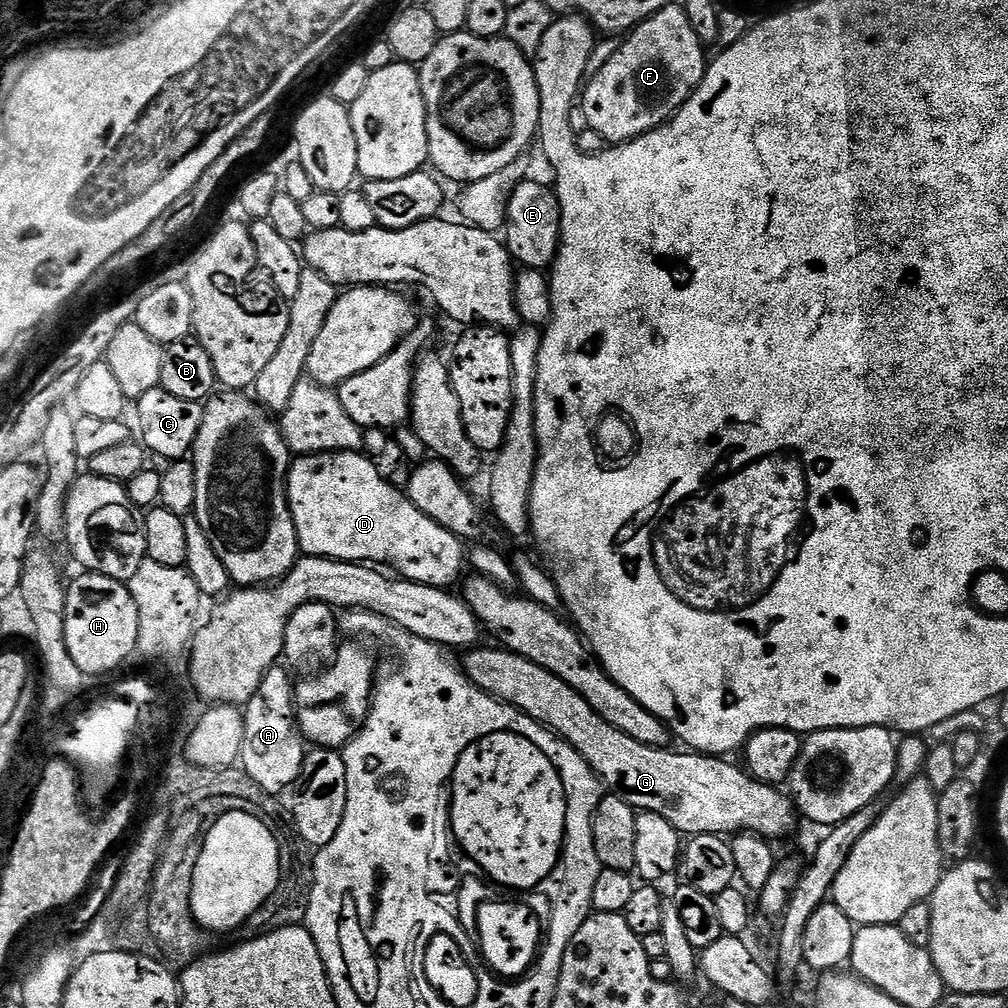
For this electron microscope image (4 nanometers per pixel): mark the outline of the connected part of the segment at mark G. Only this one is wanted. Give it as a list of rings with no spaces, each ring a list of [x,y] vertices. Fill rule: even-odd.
[[[503,646],[496,648],[473,647],[465,651],[462,671],[469,682],[478,686],[488,696],[501,700],[511,708],[524,712],[534,718],[542,727],[550,729],[556,736],[562,737],[574,750],[586,758],[586,762],[596,772],[596,777],[609,793],[621,796],[628,805],[637,810],[662,814],[670,826],[674,826],[685,837],[715,836],[717,834],[756,833],[757,836],[773,838],[772,836],[788,836],[796,828],[798,813],[791,795],[785,794],[779,787],[763,784],[748,775],[743,767],[731,764],[731,759],[707,754],[697,754],[691,750],[672,752],[668,748],[651,748],[642,745],[615,729],[609,722],[599,716],[586,698],[578,691],[571,689],[560,677],[556,677],[550,670],[538,666],[530,658],[522,657],[518,653],[509,652]]]

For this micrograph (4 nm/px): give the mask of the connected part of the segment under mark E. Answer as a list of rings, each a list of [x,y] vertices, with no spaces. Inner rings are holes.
[[[526,178],[508,200],[504,227],[505,247],[521,266],[547,269],[556,258],[560,243],[561,214],[555,191],[548,185]]]

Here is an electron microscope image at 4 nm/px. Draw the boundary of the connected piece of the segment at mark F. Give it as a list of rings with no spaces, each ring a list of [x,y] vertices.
[[[670,2],[653,16],[641,20],[627,33],[625,40],[628,41],[617,47],[614,58],[610,58],[610,62],[606,62],[606,66],[587,81],[582,92],[582,105],[589,127],[602,134],[608,142],[634,140],[652,132],[659,124],[667,124],[694,94],[706,67],[705,45],[701,44],[698,34],[694,34],[694,26],[690,26],[690,18],[686,18],[686,10],[679,3]]]

